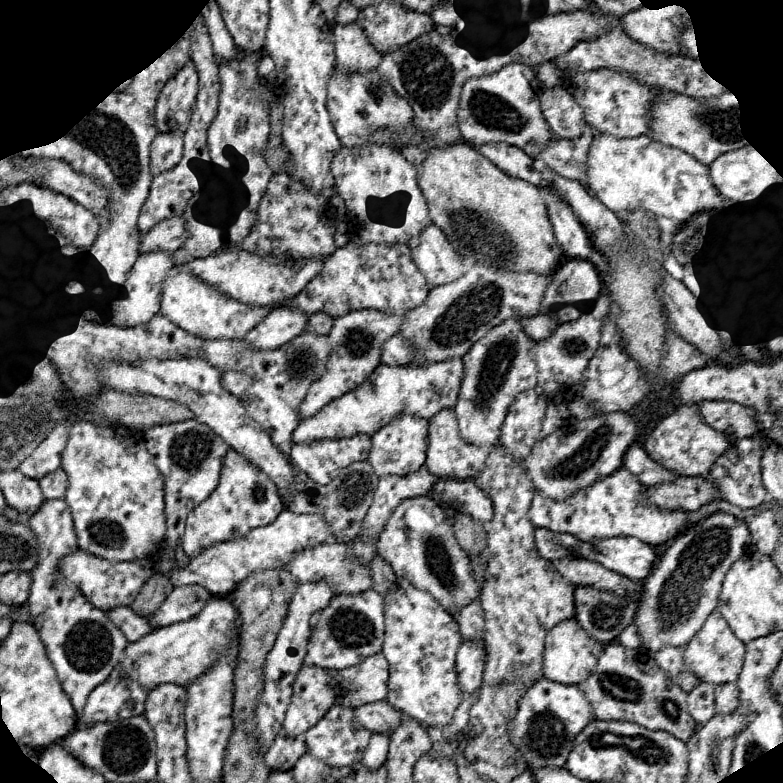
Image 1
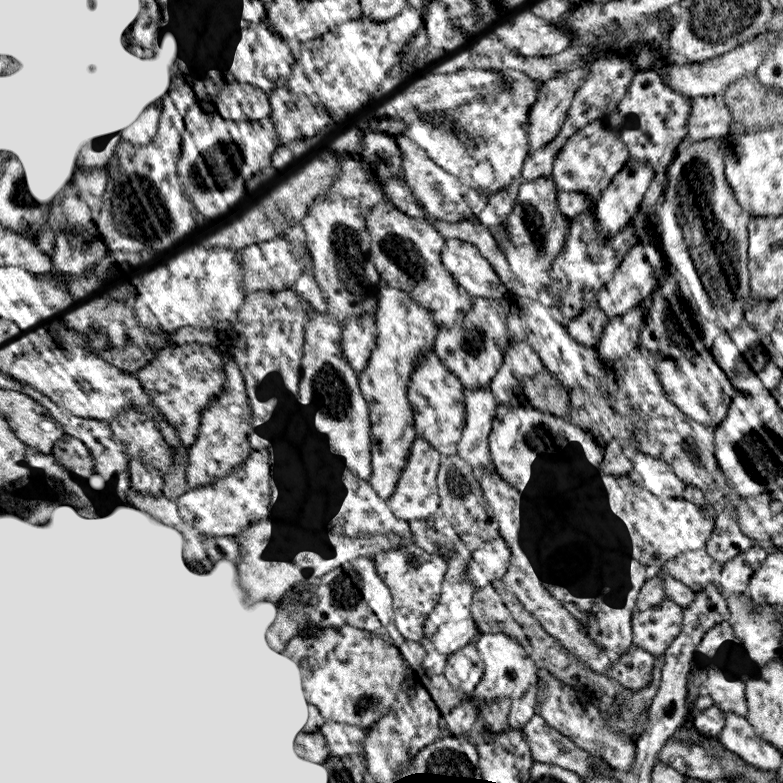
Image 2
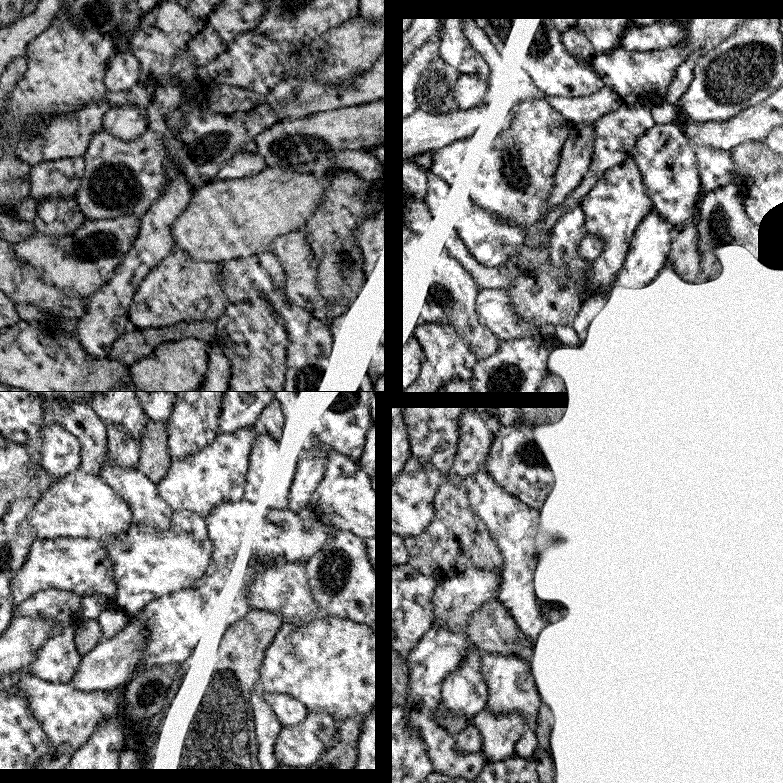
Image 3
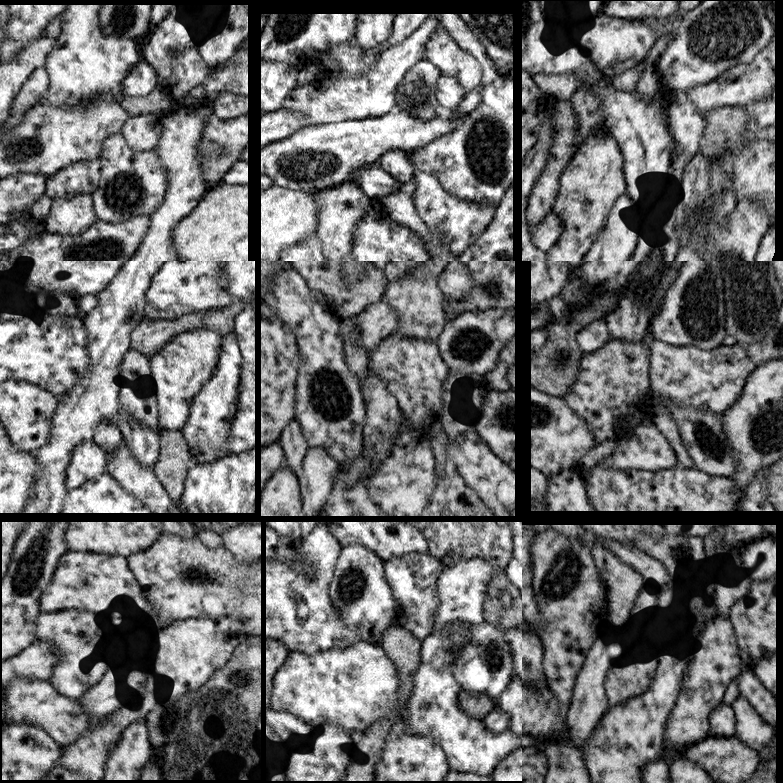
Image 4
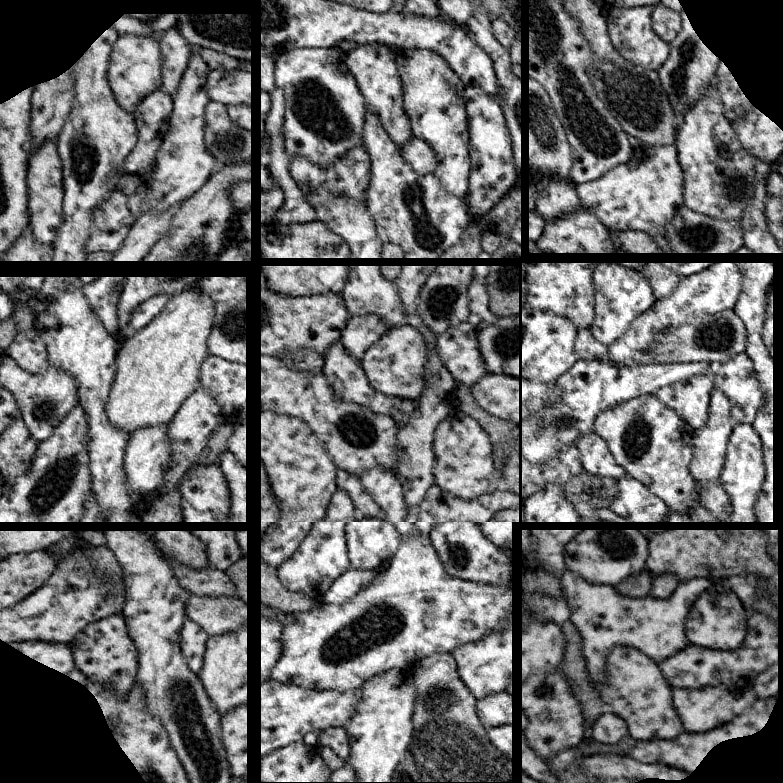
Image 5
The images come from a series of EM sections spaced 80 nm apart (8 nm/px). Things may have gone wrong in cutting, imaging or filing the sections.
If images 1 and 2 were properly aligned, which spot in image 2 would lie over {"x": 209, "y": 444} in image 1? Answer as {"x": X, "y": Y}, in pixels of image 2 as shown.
{"x": 347, "y": 576}

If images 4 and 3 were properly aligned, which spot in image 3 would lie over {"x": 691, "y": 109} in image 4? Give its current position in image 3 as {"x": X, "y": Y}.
{"x": 713, "y": 146}

